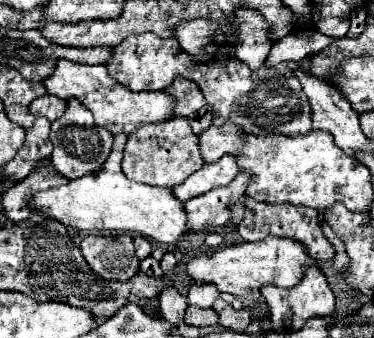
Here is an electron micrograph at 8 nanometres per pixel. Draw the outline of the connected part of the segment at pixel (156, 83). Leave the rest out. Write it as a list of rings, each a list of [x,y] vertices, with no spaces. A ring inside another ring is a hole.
[[[152,34],[128,36],[112,50],[112,58],[106,62],[108,74],[132,92],[142,90],[164,90],[174,78],[182,76],[198,84],[206,102],[212,106],[212,122],[224,124],[234,122],[244,132],[256,136],[270,134],[294,134],[312,130],[310,102],[296,78],[298,64],[278,64],[274,68],[262,66],[250,70],[242,60],[224,56],[190,56],[186,54],[176,38],[158,38]]]

